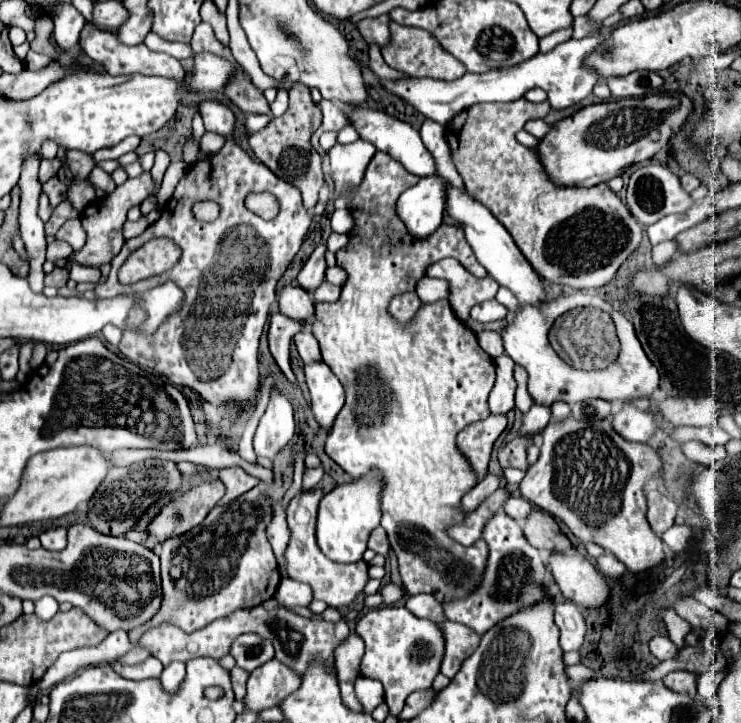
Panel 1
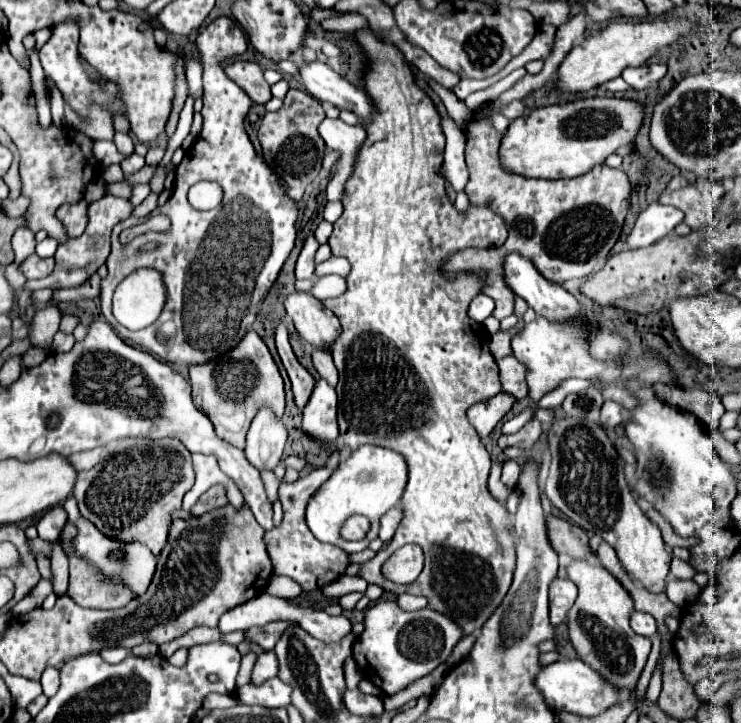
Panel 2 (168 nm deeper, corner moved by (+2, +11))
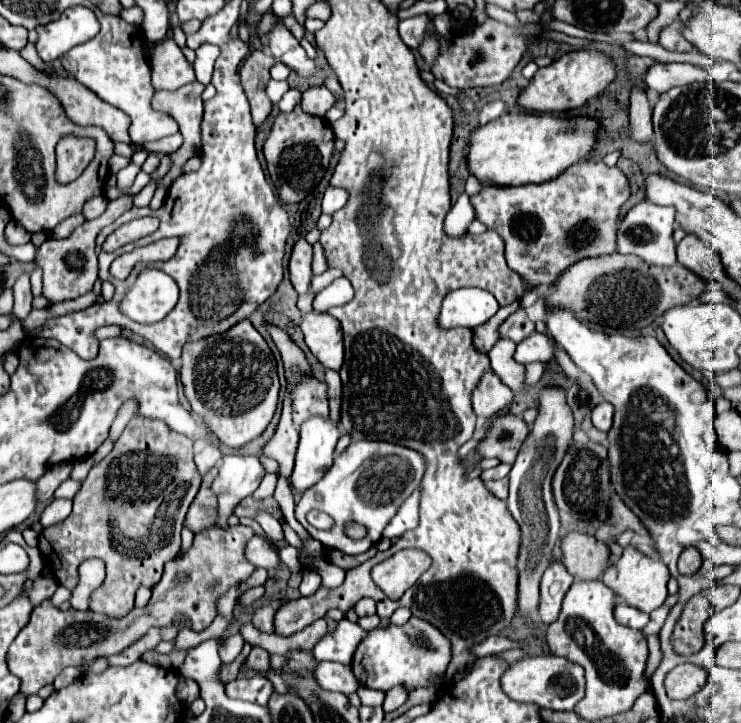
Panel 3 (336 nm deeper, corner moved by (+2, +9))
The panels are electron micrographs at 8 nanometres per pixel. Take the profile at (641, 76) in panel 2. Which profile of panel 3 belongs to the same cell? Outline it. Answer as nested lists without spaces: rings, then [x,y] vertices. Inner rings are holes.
[[[656,63],[644,75],[646,87],[658,93],[668,91],[670,87],[688,85],[694,81],[712,81],[712,77],[706,69],[688,65],[688,63]]]

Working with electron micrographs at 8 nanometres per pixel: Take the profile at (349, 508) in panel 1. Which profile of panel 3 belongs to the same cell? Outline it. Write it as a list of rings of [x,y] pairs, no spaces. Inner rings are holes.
[[[384,441],[350,443],[348,449],[334,459],[334,465],[330,467],[330,471],[326,471],[320,483],[304,491],[300,503],[296,505],[296,519],[324,547],[338,549],[346,555],[364,553],[382,539],[384,527],[396,515],[398,507],[406,501],[406,497],[420,485],[422,475],[424,475],[424,459],[420,453],[412,449]],[[312,509],[328,513],[334,519],[332,529],[320,531],[312,527],[306,521],[306,515]],[[350,521],[358,521],[368,527],[368,535],[362,541],[352,541],[344,535],[344,525]]]

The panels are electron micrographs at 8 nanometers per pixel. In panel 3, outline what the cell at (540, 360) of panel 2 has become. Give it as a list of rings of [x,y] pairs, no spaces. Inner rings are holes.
[[[534,331],[524,341],[518,343],[514,359],[518,363],[534,363],[534,361],[538,361],[538,363],[550,365],[552,361],[556,361],[556,341],[546,333]]]

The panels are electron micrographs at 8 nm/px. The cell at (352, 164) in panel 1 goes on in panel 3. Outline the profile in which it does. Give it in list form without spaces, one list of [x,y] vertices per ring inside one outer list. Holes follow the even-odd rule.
[[[328,185],[326,193],[324,193],[324,201],[322,201],[322,213],[336,213],[338,209],[342,209],[348,201],[348,191],[340,189],[340,187],[332,187]]]

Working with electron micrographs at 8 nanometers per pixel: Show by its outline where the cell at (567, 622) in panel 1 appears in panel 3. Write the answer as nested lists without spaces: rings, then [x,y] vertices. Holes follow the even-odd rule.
[[[552,561],[552,565],[544,571],[540,585],[540,621],[550,625],[560,615],[560,605],[566,591],[572,585],[572,575],[566,571],[562,563]]]

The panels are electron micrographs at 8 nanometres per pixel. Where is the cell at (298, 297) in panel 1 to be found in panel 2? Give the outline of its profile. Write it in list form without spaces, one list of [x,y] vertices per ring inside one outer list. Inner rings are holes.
[[[294,293],[284,301],[288,317],[304,341],[318,349],[330,349],[342,327],[336,315],[308,293]]]

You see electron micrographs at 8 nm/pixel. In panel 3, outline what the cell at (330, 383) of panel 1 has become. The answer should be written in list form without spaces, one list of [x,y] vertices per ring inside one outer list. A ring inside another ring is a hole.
[[[314,415],[302,423],[296,467],[290,477],[294,489],[306,491],[324,477],[334,461],[334,447],[338,439],[340,429],[330,417]]]

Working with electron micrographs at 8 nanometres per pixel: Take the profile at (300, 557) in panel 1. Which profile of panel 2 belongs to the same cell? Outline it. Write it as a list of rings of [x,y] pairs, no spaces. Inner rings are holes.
[[[334,451],[328,457],[324,467],[314,469],[312,473],[308,473],[306,477],[302,477],[294,483],[282,483],[280,485],[280,503],[284,507],[284,521],[280,527],[274,527],[272,531],[264,533],[264,543],[266,543],[268,555],[270,555],[274,573],[294,579],[304,591],[322,589],[324,585],[332,583],[334,579],[344,575],[344,571],[350,563],[348,553],[344,553],[340,547],[316,541],[316,537],[312,537],[312,533],[304,521],[304,509],[306,509],[308,499],[332,475],[332,471],[338,467],[338,463],[340,463],[340,451]]]

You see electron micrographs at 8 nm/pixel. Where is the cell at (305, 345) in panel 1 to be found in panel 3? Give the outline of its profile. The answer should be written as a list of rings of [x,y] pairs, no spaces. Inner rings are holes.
[[[326,369],[326,385],[328,385],[328,405],[330,405],[330,415],[334,423],[338,423],[338,413],[340,413],[340,397],[342,397],[342,383],[340,375],[336,371]]]

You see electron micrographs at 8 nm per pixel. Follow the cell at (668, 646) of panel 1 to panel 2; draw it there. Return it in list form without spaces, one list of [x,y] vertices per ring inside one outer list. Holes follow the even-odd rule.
[[[632,611],[630,615],[630,627],[638,633],[638,635],[646,635],[652,637],[656,633],[656,621],[650,613],[644,611]]]

